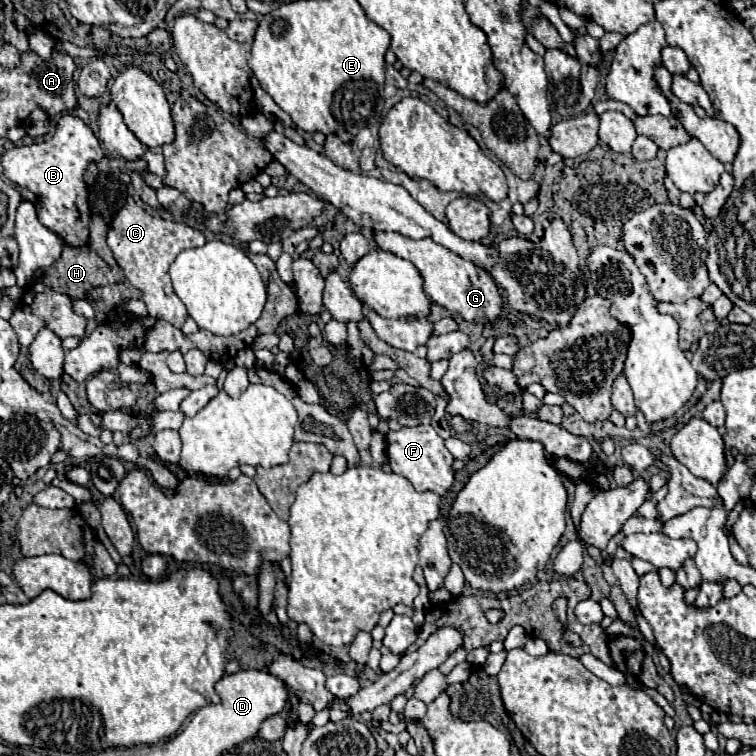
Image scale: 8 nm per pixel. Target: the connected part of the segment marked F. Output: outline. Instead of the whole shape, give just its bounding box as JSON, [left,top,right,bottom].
[386,424,454,496]

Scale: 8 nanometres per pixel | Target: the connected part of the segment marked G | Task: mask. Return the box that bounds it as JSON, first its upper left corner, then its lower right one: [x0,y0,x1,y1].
[374,232,502,324]

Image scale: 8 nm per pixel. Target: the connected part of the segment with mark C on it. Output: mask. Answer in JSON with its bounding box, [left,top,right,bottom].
[108,196,206,328]

